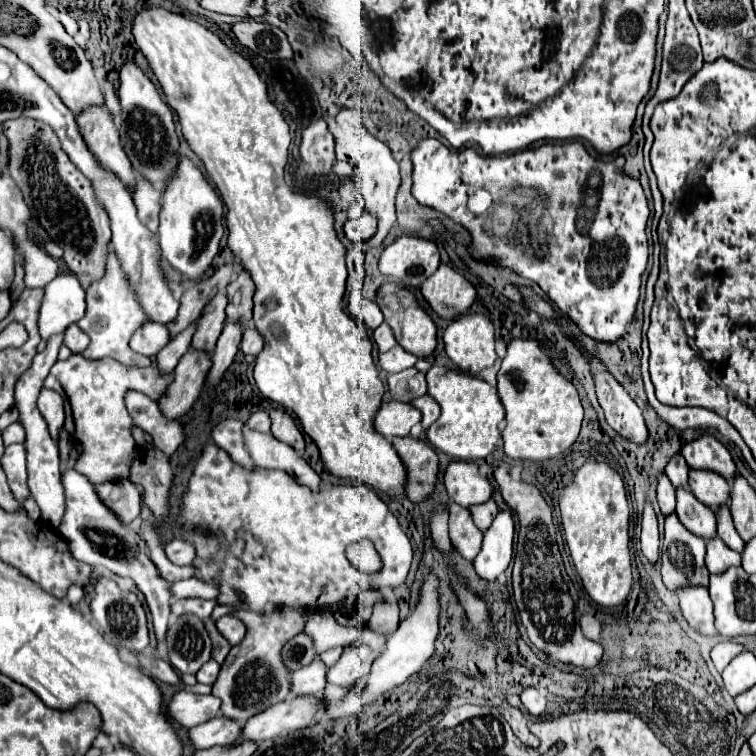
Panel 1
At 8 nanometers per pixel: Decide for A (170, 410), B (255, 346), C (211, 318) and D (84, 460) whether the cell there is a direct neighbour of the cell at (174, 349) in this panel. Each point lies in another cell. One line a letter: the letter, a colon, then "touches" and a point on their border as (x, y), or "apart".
A: touches (179, 360)
B: apart
C: touches (193, 334)
D: touches (163, 371)

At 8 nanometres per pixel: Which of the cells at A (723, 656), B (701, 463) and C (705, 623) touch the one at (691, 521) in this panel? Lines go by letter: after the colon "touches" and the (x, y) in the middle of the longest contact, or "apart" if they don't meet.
A: apart
B: apart
C: apart

